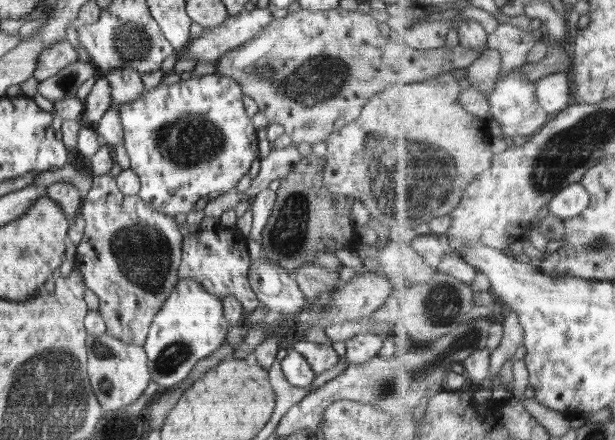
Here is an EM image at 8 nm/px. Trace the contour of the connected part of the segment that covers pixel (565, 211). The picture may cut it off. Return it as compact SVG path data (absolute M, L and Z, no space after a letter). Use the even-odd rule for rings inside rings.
M569 184L552 200L549 209L551 213L558 214L564 219L578 217L591 206L592 198L593 195L586 184Z

